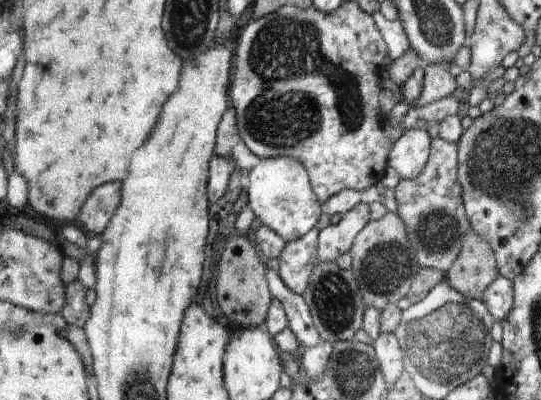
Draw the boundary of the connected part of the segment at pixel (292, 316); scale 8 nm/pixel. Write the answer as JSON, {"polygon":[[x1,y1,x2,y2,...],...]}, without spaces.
{"polygon":[[268,270,267,278,270,282,271,294,281,302,285,316,287,316,288,327,294,331,299,344,307,350,311,346,321,344,322,339,313,324,311,313,307,303,302,296,291,292,281,277,279,272]]}

